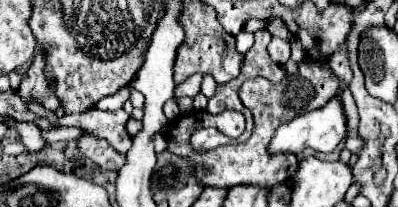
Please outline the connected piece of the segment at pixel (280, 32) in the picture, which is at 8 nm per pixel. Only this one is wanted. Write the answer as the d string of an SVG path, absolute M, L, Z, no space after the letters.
M272 18L272 20L268 20L268 24L266 24L266 30L272 34L272 36L276 36L276 38L282 38L282 40L292 40L294 36L288 32L288 28L286 28L286 24L280 20L280 18Z

